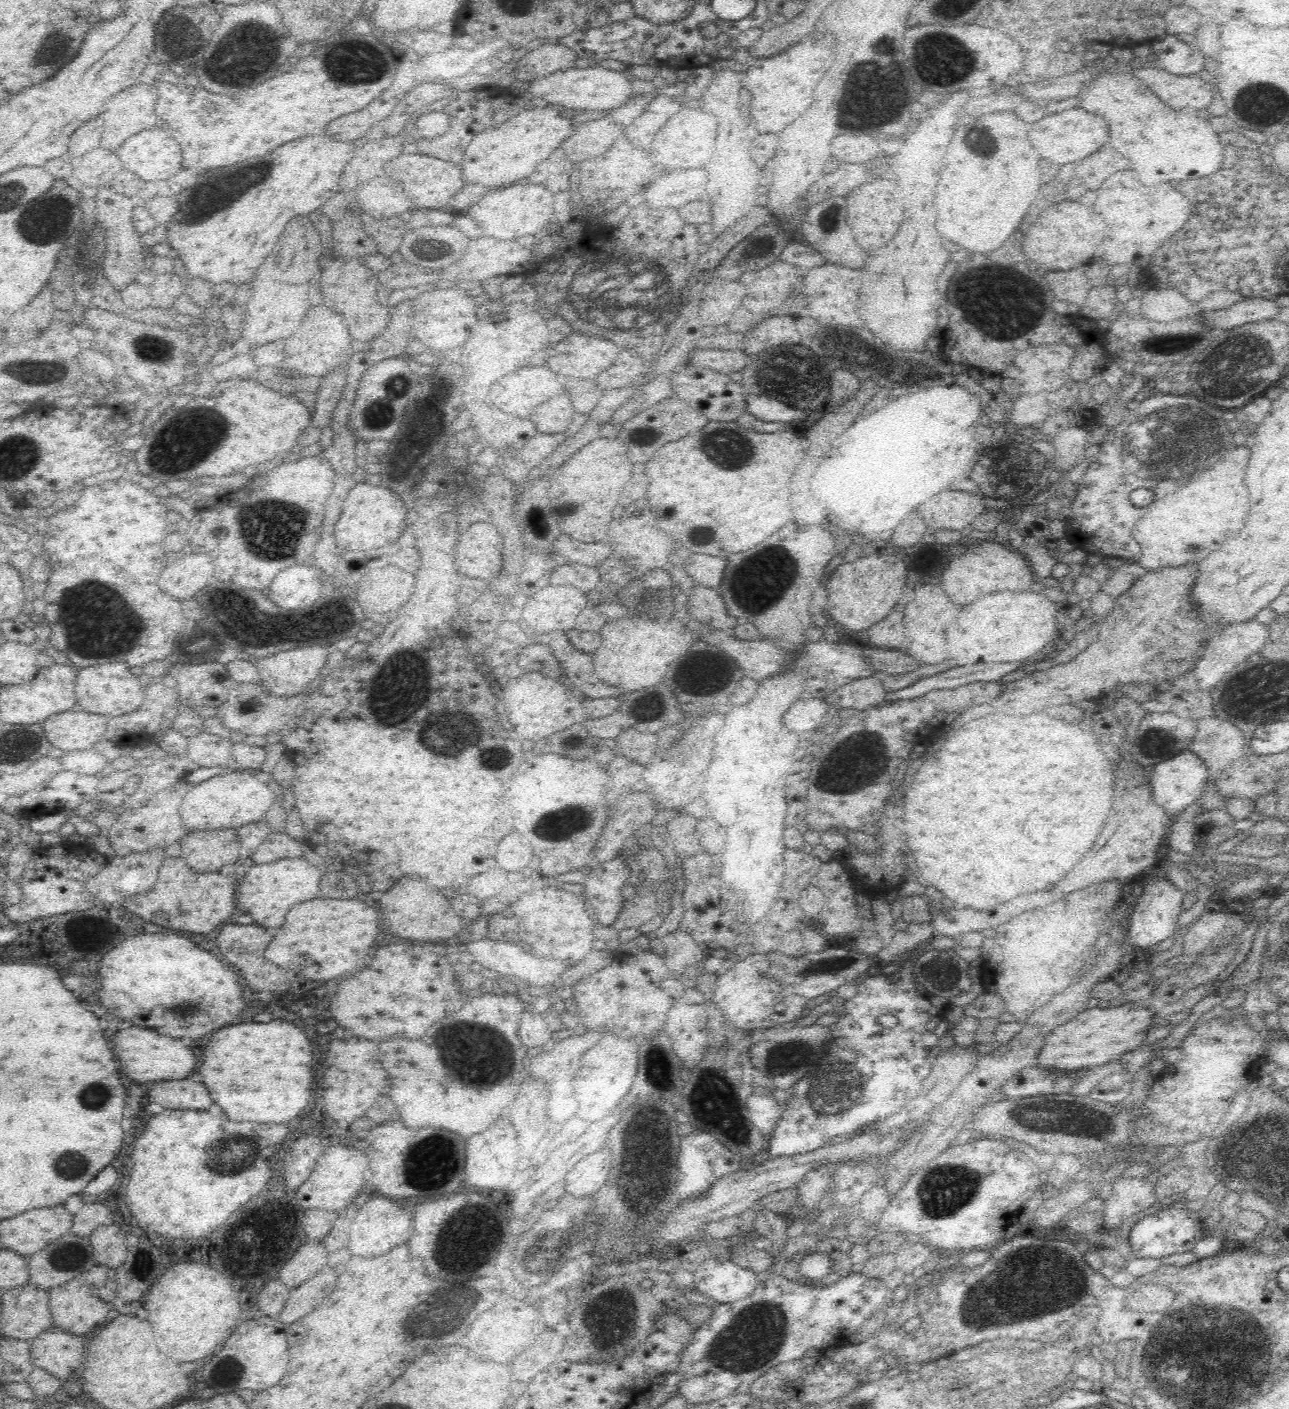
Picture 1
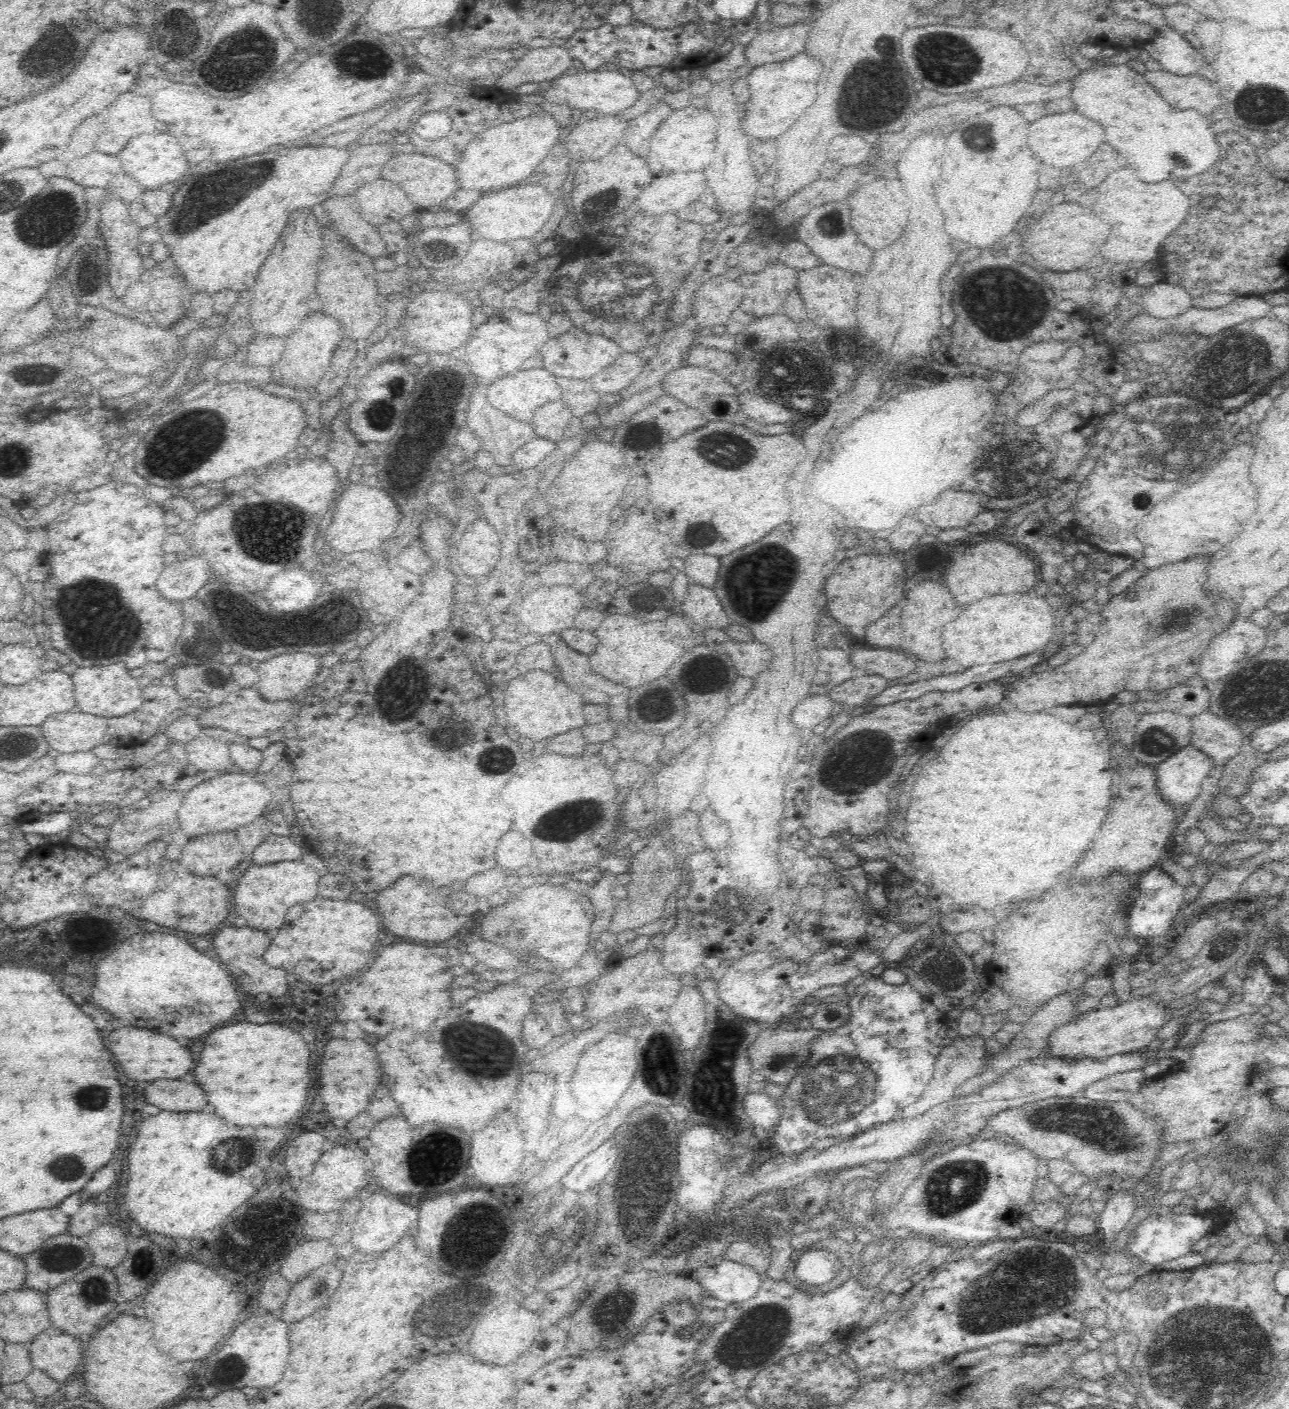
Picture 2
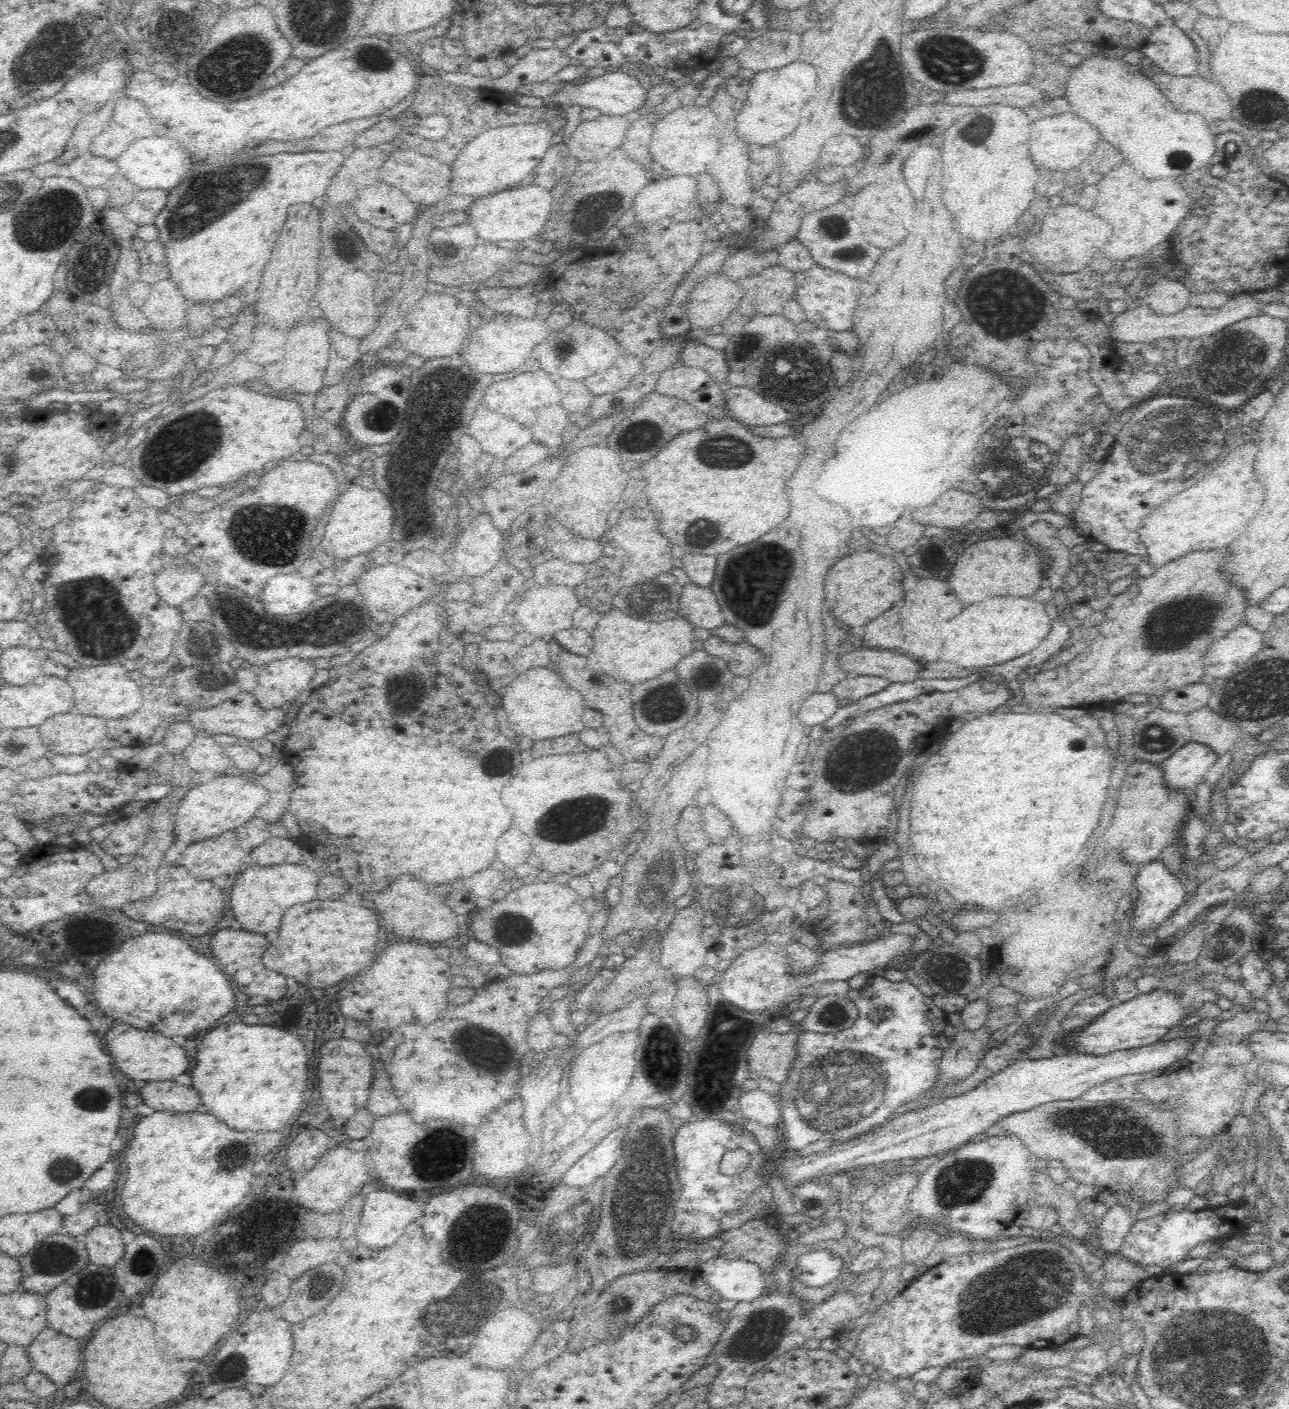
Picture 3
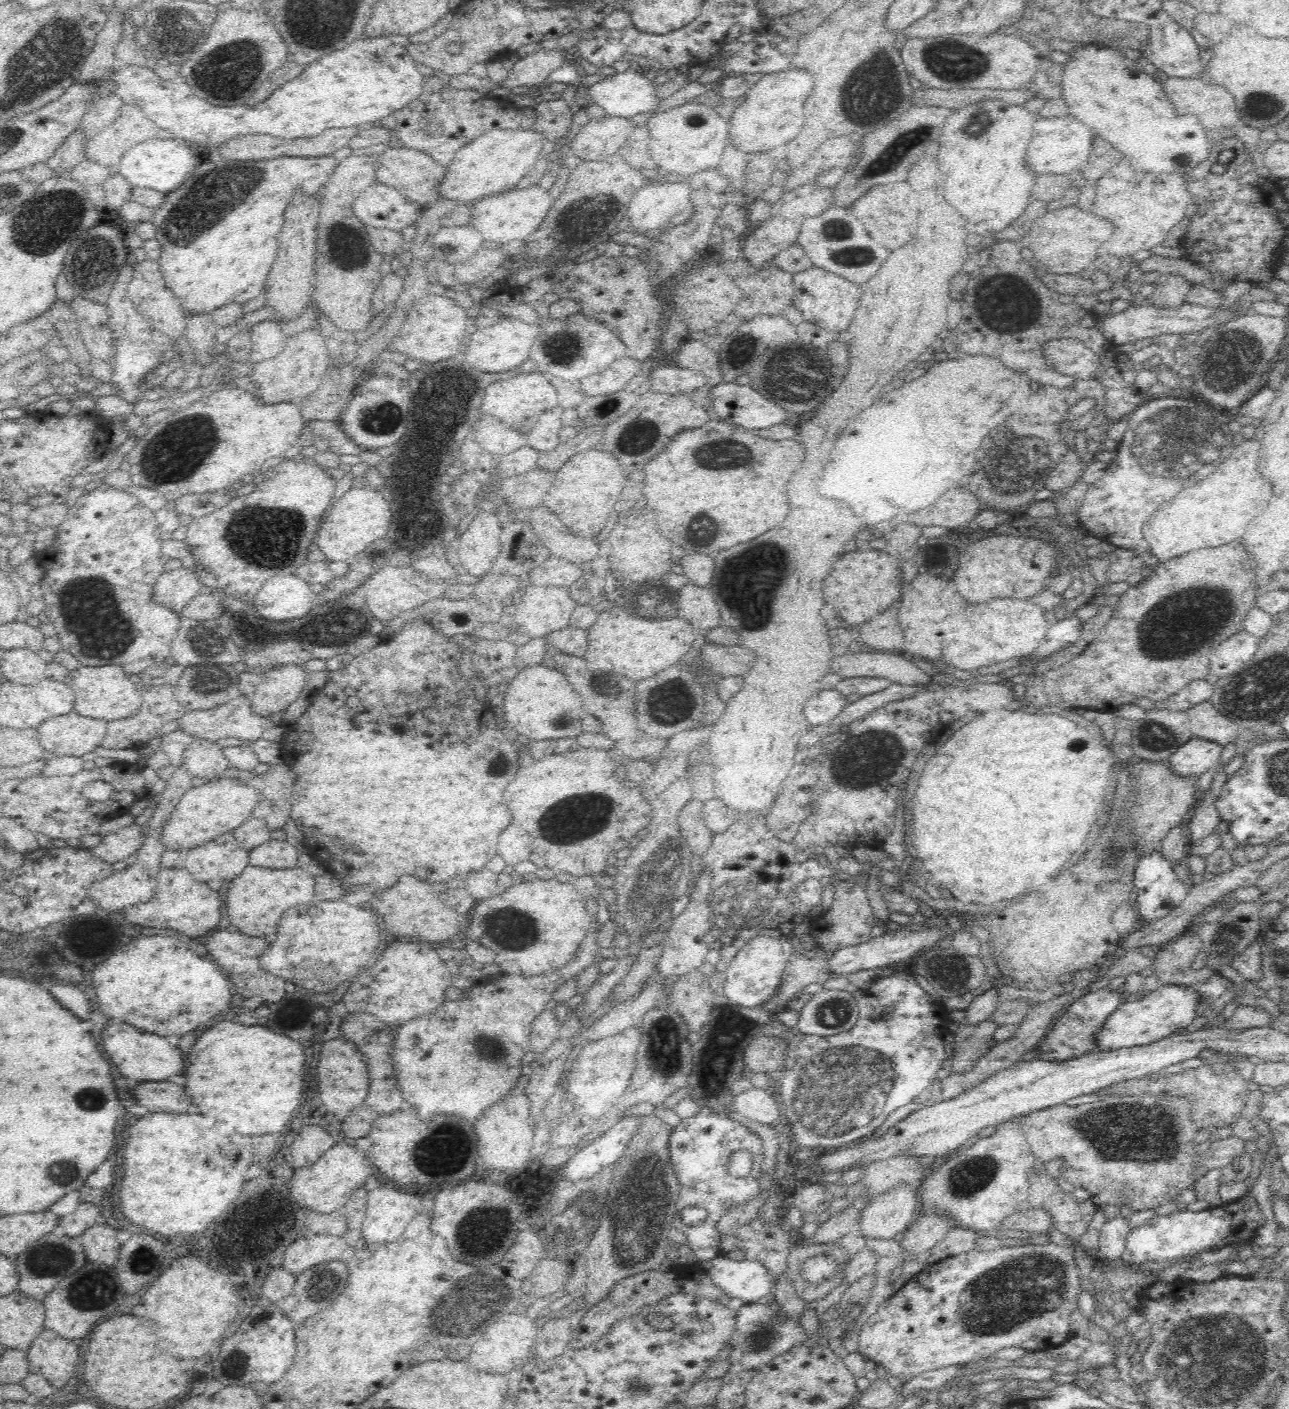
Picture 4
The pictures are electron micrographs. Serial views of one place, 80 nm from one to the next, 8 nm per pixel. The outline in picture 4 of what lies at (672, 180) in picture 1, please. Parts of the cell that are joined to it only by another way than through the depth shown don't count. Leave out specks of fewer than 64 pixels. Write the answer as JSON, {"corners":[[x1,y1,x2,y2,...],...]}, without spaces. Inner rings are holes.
{"corners":[[660,182,642,188,640,192,634,194,632,204,630,204,630,220,634,230,652,230,656,233,656,228,662,228,672,216,684,212,684,208,690,204,690,184,686,182]]}

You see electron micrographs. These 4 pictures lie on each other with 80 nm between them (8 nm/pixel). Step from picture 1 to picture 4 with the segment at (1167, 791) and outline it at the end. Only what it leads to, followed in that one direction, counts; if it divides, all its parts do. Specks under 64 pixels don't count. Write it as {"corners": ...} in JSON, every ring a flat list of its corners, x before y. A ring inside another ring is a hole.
{"corners":[[1192,738,1179,746,1166,763,1180,776,1199,776,1218,765,1223,747,1215,741]]}

